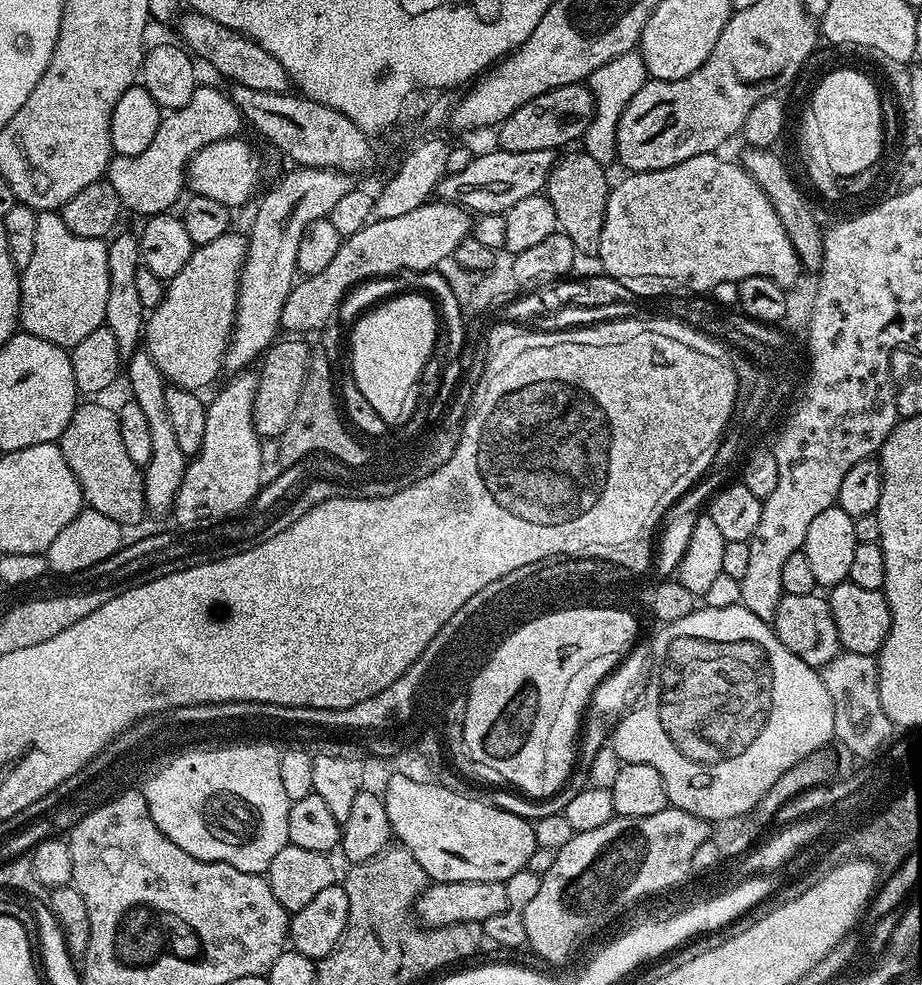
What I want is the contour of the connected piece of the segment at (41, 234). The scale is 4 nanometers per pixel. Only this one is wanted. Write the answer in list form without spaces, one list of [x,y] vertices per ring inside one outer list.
[[[59,211],[37,212],[34,255],[20,272],[19,327],[31,336],[71,350],[90,333],[105,327],[106,298],[110,294],[108,244],[70,234]]]

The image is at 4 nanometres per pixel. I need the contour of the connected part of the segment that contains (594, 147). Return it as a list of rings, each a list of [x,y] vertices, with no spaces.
[[[636,50],[606,62],[606,66],[594,70],[594,74],[588,77],[586,84],[592,89],[596,112],[582,137],[582,151],[590,154],[594,162],[608,166],[616,160],[616,130],[622,118],[622,110],[630,106],[630,98],[634,98],[634,94],[638,94],[638,90],[642,90],[642,86],[649,79],[644,59]]]

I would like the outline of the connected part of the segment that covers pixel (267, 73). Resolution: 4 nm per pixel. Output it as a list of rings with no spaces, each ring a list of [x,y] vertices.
[[[185,11],[179,17],[180,36],[183,47],[187,48],[193,57],[201,61],[208,60],[212,68],[220,76],[225,76],[232,84],[250,86],[250,90],[262,90],[263,92],[286,92],[289,91],[290,81],[286,70],[274,54],[262,50],[258,42],[248,39],[242,33],[236,32],[230,26],[222,26],[214,22],[214,18],[206,18],[206,14]]]

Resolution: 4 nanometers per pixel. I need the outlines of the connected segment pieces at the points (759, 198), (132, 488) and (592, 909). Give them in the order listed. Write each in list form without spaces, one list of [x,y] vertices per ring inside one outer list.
[[[707,152],[686,158],[686,162],[678,162],[678,166],[661,172],[634,172],[625,177],[608,193],[598,253],[603,275],[618,280],[630,275],[654,275],[673,279],[681,289],[693,288],[697,294],[708,294],[718,282],[739,282],[751,276],[765,276],[788,290],[802,273],[798,254],[774,210],[772,199],[739,163],[731,164],[720,154]]]
[[[77,403],[66,430],[58,441],[66,466],[74,470],[85,505],[106,518],[114,518],[121,526],[136,524],[146,513],[144,503],[144,473],[131,460],[122,443],[122,430],[118,430],[118,412],[104,404]]]
[[[669,806],[658,810],[658,814],[646,814],[646,818],[615,815],[610,822],[606,822],[606,826],[598,826],[598,830],[575,833],[566,846],[556,849],[554,866],[550,866],[550,870],[541,876],[538,894],[534,894],[530,906],[526,906],[524,921],[527,947],[533,948],[548,964],[562,963],[575,950],[576,944],[594,935],[599,928],[606,927],[635,900],[652,896],[655,892],[667,893],[664,892],[667,888],[682,883],[690,876],[694,850],[709,840],[708,828],[709,821]]]

